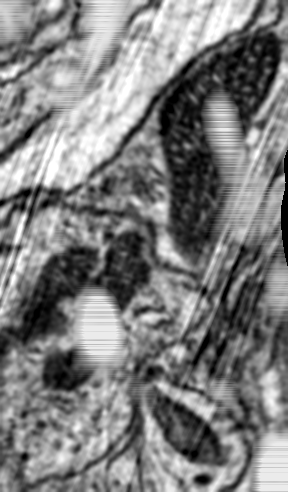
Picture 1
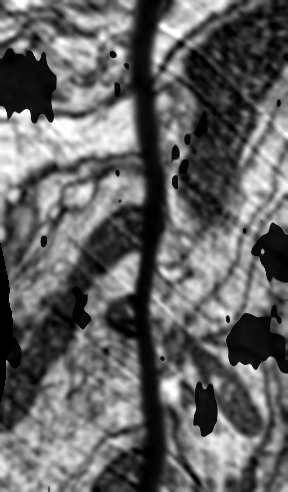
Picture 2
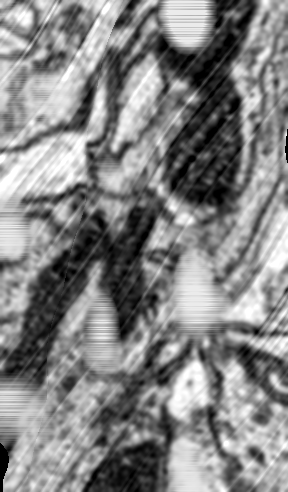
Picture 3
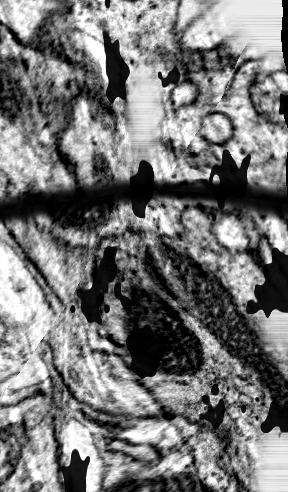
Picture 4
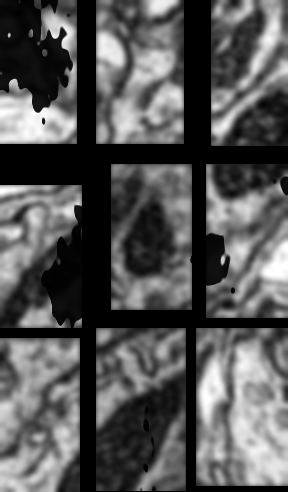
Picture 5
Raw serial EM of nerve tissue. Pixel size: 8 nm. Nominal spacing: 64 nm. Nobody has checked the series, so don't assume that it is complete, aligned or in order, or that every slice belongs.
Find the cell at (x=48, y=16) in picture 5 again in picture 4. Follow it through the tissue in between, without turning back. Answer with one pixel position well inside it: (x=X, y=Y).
(x=185, y=93)

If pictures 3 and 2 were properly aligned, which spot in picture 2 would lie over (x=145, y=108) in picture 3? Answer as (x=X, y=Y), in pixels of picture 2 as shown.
(x=164, y=125)

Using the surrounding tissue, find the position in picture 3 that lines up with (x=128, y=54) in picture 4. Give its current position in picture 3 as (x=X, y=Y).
(x=95, y=35)

